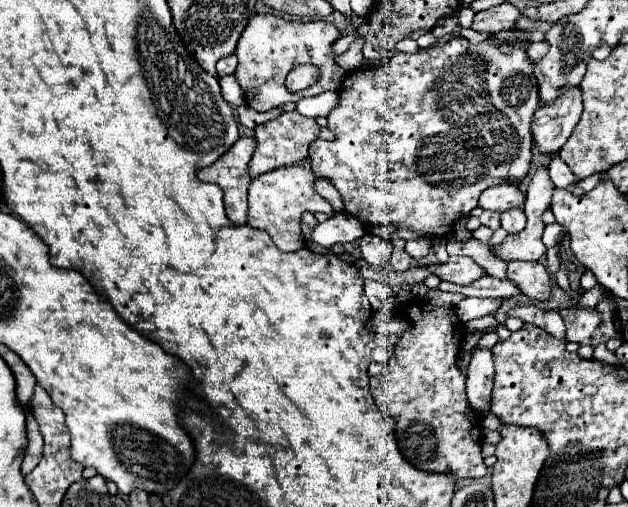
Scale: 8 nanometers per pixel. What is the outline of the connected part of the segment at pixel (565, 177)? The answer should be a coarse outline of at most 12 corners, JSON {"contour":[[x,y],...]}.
{"contour":[[559,157],[551,159],[549,175],[555,187],[575,183],[569,167]]}

